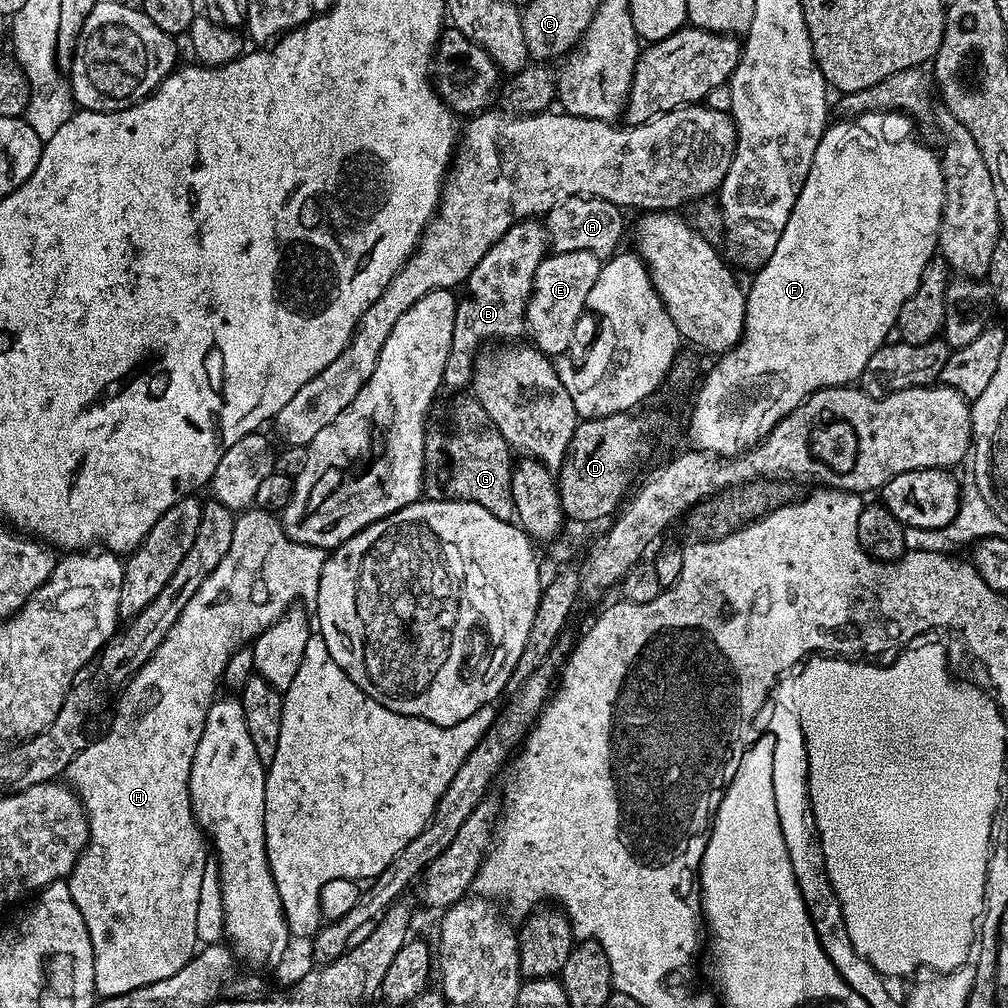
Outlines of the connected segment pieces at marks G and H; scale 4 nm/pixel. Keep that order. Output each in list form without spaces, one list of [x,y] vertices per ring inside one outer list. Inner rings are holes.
[[[464,394],[461,400],[456,400],[452,404],[452,409],[448,412],[448,417],[444,420],[441,428],[425,431],[424,434],[424,491],[423,495],[429,500],[465,500],[466,502],[474,502],[478,506],[482,506],[486,510],[490,510],[490,514],[494,514],[494,518],[502,518],[503,520],[516,520],[516,507],[514,506],[514,494],[512,493],[512,469],[514,467],[514,452],[508,447],[506,438],[502,438],[502,434],[498,430],[498,426],[494,426],[494,422],[490,418],[490,414],[486,414],[484,407],[478,403],[475,395]]]
[[[255,506],[241,511],[236,516],[234,538],[230,542],[230,550],[226,550],[226,558],[222,558],[222,562],[214,566],[210,578],[206,578],[206,582],[198,586],[198,594],[194,594],[194,598],[186,602],[186,610],[182,610],[178,622],[170,626],[170,634],[166,634],[162,646],[158,646],[158,650],[154,650],[151,658],[136,671],[136,675],[127,681],[123,689],[125,690],[124,697],[120,700],[120,709],[117,710],[116,717],[112,720],[112,729],[109,730],[108,736],[94,741],[93,744],[92,741],[85,743],[84,749],[76,755],[74,762],[70,762],[66,780],[80,800],[88,819],[88,844],[83,854],[76,859],[76,865],[66,877],[66,883],[70,890],[70,898],[74,898],[74,906],[78,906],[78,914],[82,914],[82,922],[86,922],[86,930],[90,934],[90,946],[94,946],[94,986],[97,997],[126,994],[130,990],[150,986],[150,982],[162,982],[162,978],[170,978],[178,974],[178,970],[182,970],[182,966],[186,966],[186,962],[190,962],[196,955],[198,945],[201,943],[199,942],[200,911],[202,911],[200,895],[204,893],[202,878],[206,874],[206,866],[210,863],[210,848],[206,843],[204,833],[200,830],[200,823],[192,812],[190,770],[194,766],[194,750],[198,750],[206,714],[210,710],[212,701],[217,699],[216,687],[218,689],[221,687],[226,662],[230,662],[230,658],[241,646],[251,645],[252,641],[265,632],[271,624],[278,622],[278,618],[282,618],[297,601],[315,601],[325,559],[325,549],[290,539],[284,532],[283,523],[273,513],[264,512]]]

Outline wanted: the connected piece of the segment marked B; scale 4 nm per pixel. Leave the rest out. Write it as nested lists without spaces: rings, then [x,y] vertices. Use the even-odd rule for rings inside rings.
[[[539,219],[520,220],[474,266],[466,281],[468,293],[459,297],[454,318],[452,349],[446,358],[443,387],[467,389],[478,357],[487,340],[512,342],[515,336],[525,335],[528,300],[532,297],[534,274],[538,266],[549,255],[548,229]]]

